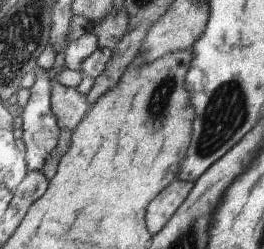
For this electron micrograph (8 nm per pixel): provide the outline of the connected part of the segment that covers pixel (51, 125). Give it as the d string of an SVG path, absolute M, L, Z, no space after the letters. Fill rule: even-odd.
M36 68L36 81L30 88L31 97L24 107L22 139L26 146L26 167L42 170L51 151L57 146L60 128L51 108L51 85L47 72Z

